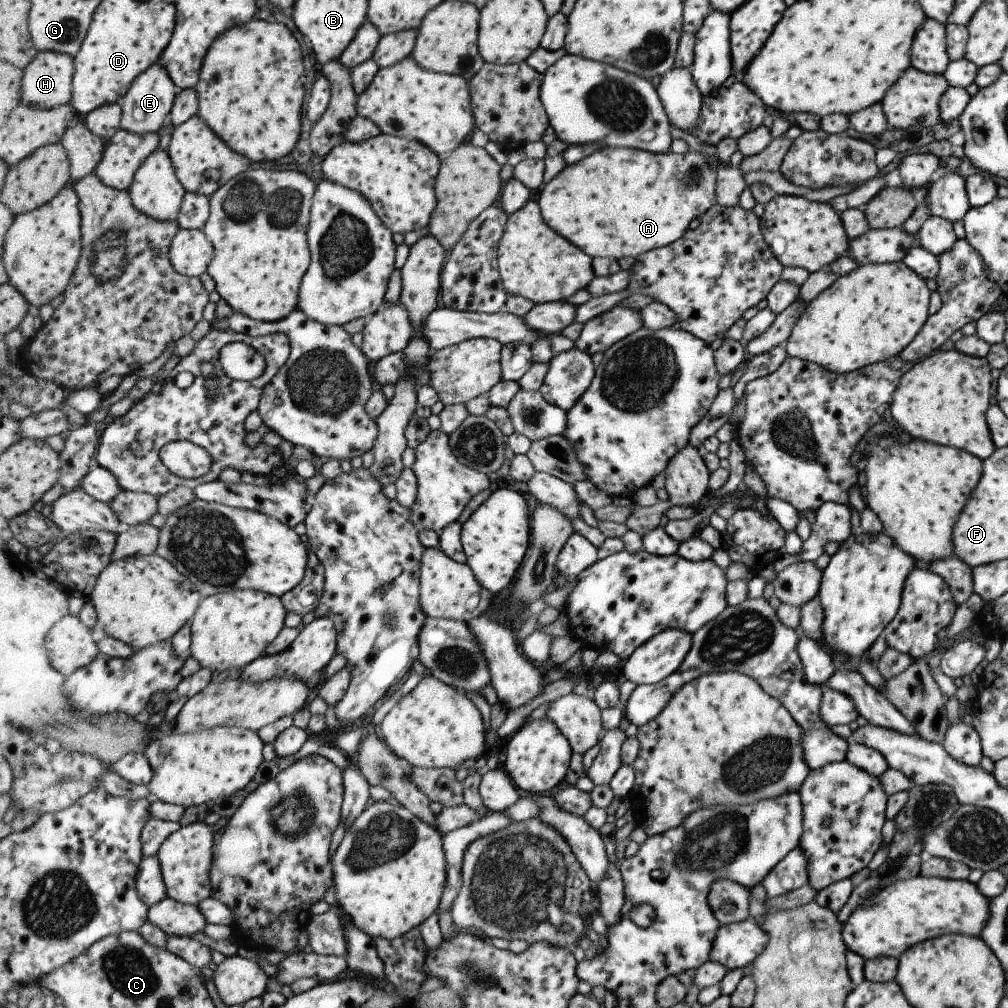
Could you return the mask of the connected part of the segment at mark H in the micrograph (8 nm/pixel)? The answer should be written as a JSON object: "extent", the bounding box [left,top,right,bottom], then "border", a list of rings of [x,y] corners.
{"extent":[22,51,75,109],"border":[[[38,51],[38,56],[24,70],[22,103],[43,109],[70,104],[75,71],[75,59],[71,55]]]}

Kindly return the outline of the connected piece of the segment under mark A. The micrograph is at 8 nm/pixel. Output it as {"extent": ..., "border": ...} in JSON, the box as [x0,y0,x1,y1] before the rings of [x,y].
{"extent":[538,147,717,260],"border":[[[603,147],[595,151],[592,155],[581,160],[581,162],[567,165],[563,172],[560,172],[551,182],[546,183],[538,198],[539,204],[542,207],[544,218],[559,234],[565,238],[570,239],[572,243],[580,246],[588,255],[594,259],[597,257],[609,257],[615,260],[621,258],[629,258],[632,256],[635,260],[642,256],[642,254],[650,253],[652,250],[660,249],[680,238],[687,232],[691,222],[697,218],[700,220],[702,216],[713,206],[715,206],[715,190],[717,190],[717,170],[709,166],[709,160],[703,156],[703,153],[698,151],[688,151],[682,154],[675,154],[669,151],[667,154],[655,154],[651,151],[644,151],[641,149],[634,149],[629,147]]]}

